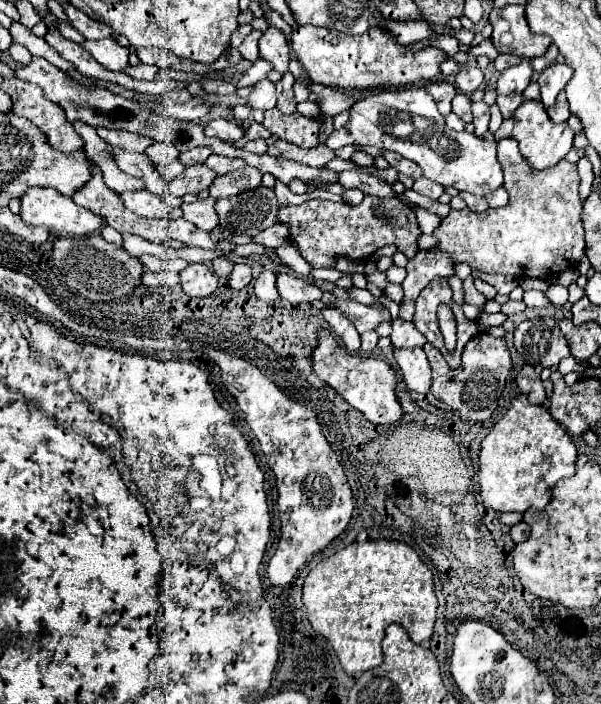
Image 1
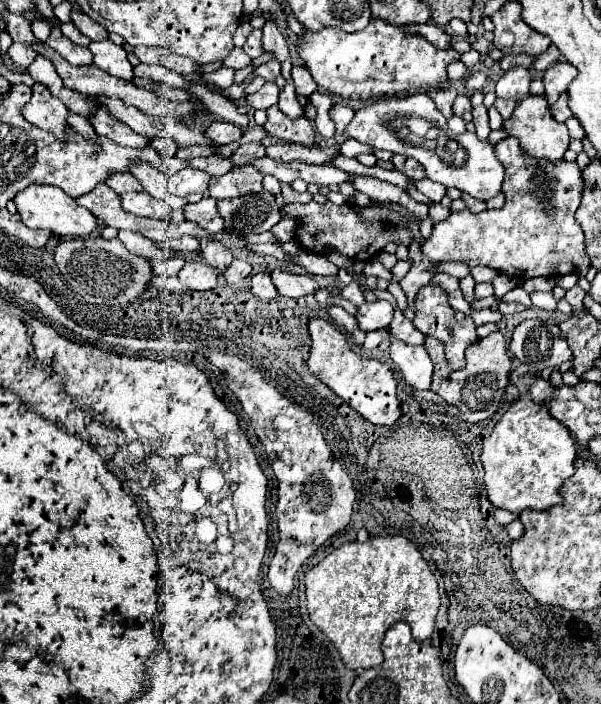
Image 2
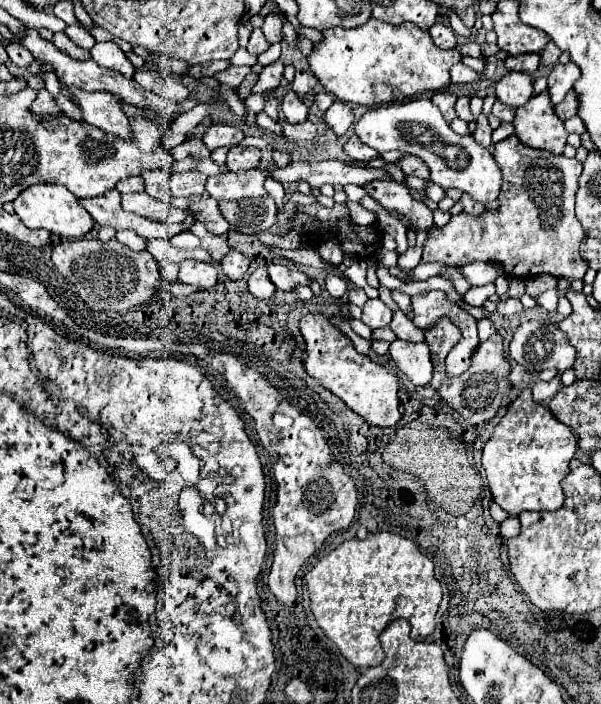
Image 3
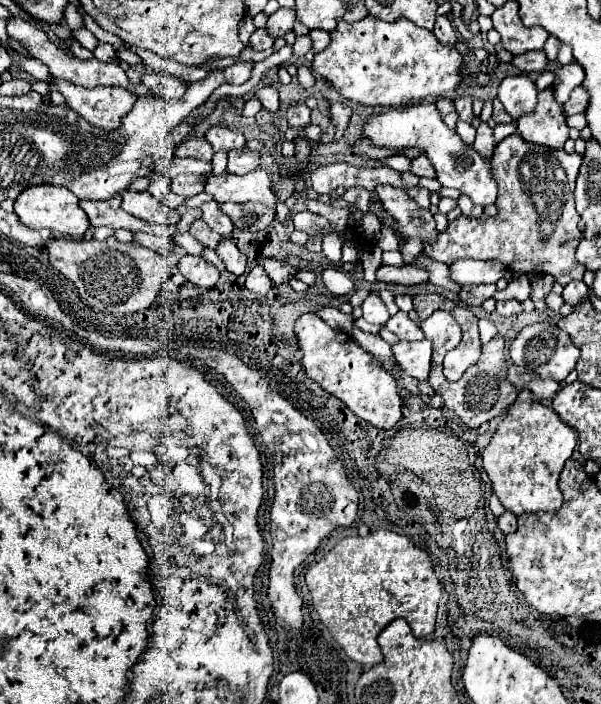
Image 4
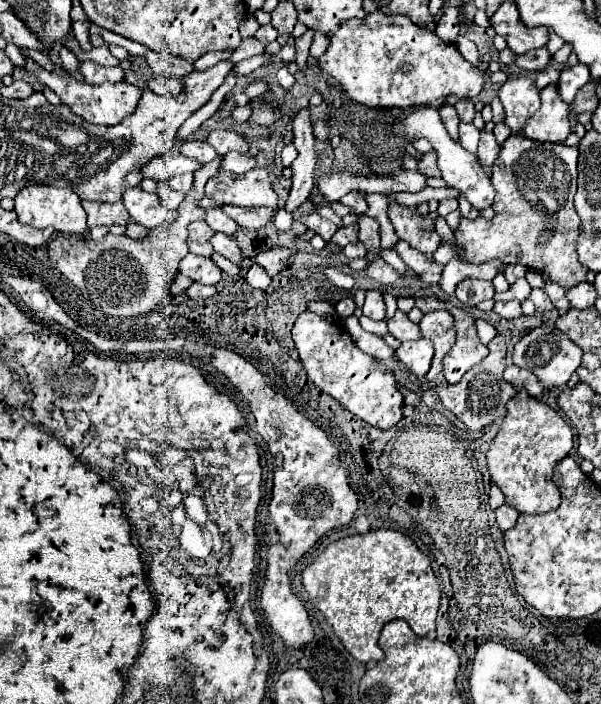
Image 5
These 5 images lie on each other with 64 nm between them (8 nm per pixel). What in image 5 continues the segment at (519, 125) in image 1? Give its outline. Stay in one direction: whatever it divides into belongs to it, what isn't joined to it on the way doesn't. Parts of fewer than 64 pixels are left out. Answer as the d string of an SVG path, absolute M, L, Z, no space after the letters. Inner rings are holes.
M554 86L540 90L542 106L538 112L524 124L522 134L538 142L564 142L570 134L570 106L560 100Z

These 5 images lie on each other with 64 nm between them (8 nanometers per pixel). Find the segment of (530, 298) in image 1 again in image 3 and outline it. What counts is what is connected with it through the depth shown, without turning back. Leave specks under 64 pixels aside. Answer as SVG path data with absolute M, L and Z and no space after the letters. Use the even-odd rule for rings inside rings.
M548 290L548 292L544 292L542 296L538 296L536 302L538 302L544 310L554 312L554 310L556 310L556 304L558 304L558 292L556 292L556 290Z

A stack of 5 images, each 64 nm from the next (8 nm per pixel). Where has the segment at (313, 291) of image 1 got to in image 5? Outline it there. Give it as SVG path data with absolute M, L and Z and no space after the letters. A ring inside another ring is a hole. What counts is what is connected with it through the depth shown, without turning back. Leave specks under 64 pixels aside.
M272 248L266 252L260 252L256 256L256 264L260 264L270 276L278 276L282 270L288 268L288 258L290 258L290 250L286 248Z

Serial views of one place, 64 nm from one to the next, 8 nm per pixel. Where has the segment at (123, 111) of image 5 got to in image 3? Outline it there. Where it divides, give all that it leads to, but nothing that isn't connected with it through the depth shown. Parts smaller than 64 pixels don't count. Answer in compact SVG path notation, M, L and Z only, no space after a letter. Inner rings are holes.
M74 86L68 88L70 94L76 98L80 110L84 112L84 120L96 128L100 128L106 134L114 134L122 140L128 142L128 138L132 138L132 130L130 130L130 122L124 116L122 108L120 108L120 100L108 92L84 92L84 90L76 90Z

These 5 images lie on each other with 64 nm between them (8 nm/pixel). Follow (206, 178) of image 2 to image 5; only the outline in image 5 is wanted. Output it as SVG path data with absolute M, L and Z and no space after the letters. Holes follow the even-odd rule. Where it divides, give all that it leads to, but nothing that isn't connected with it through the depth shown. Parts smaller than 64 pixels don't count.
M178 174L178 176L174 176L174 178L170 180L170 186L172 186L174 190L178 190L178 192L188 194L188 192L192 190L192 186L194 186L194 176L192 176L192 174Z

